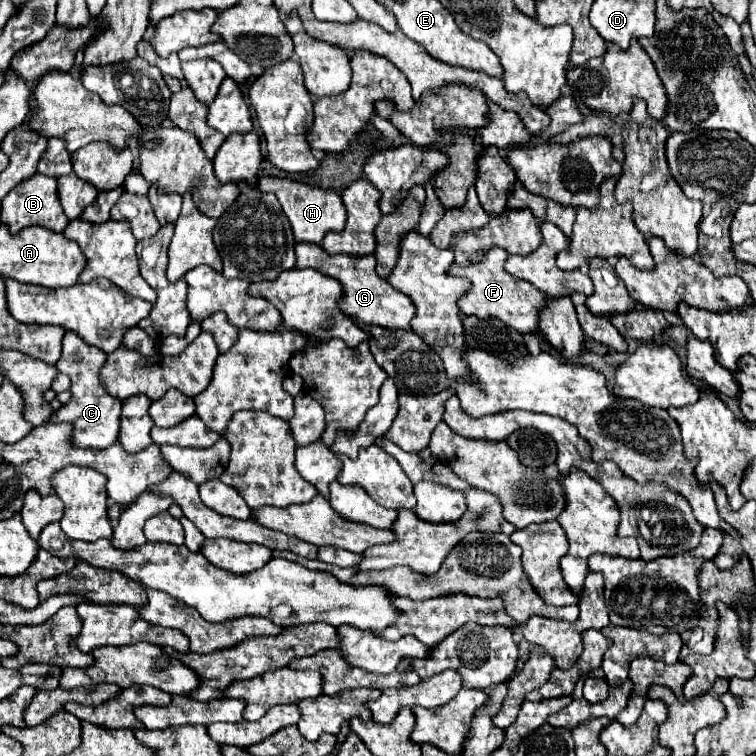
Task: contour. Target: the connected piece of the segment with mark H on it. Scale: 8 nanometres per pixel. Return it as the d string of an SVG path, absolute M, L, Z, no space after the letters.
M265 176L265 178L261 178L261 190L263 192L273 192L279 198L281 208L283 208L285 216L289 218L291 226L293 226L295 242L315 242L315 244L321 244L323 236L329 230L341 232L341 228L345 226L347 210L345 210L343 202L341 202L339 194L335 194L333 190L313 188L309 184L293 182L289 178L279 178L279 176Z

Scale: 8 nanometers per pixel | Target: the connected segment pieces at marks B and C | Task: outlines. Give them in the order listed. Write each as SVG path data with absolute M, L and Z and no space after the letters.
M33 174L29 180L21 182L21 186L15 186L1 202L1 222L5 222L11 232L19 232L27 226L43 226L53 232L63 232L69 218L63 214L57 196L57 180L43 174Z
M67 330L63 338L63 354L55 364L59 372L71 378L71 400L53 412L49 422L69 422L73 426L71 442L77 448L109 448L117 442L119 434L119 416L121 416L121 400L111 396L99 380L99 370L105 364L107 356L97 346L89 346L77 332Z

